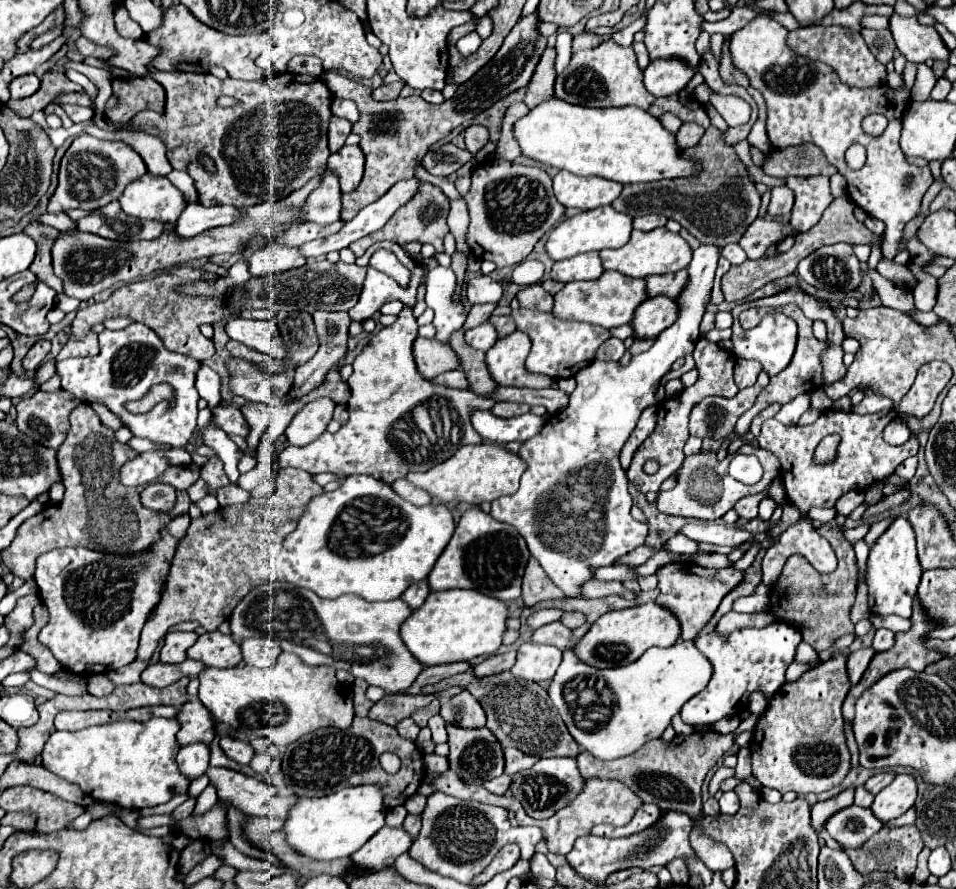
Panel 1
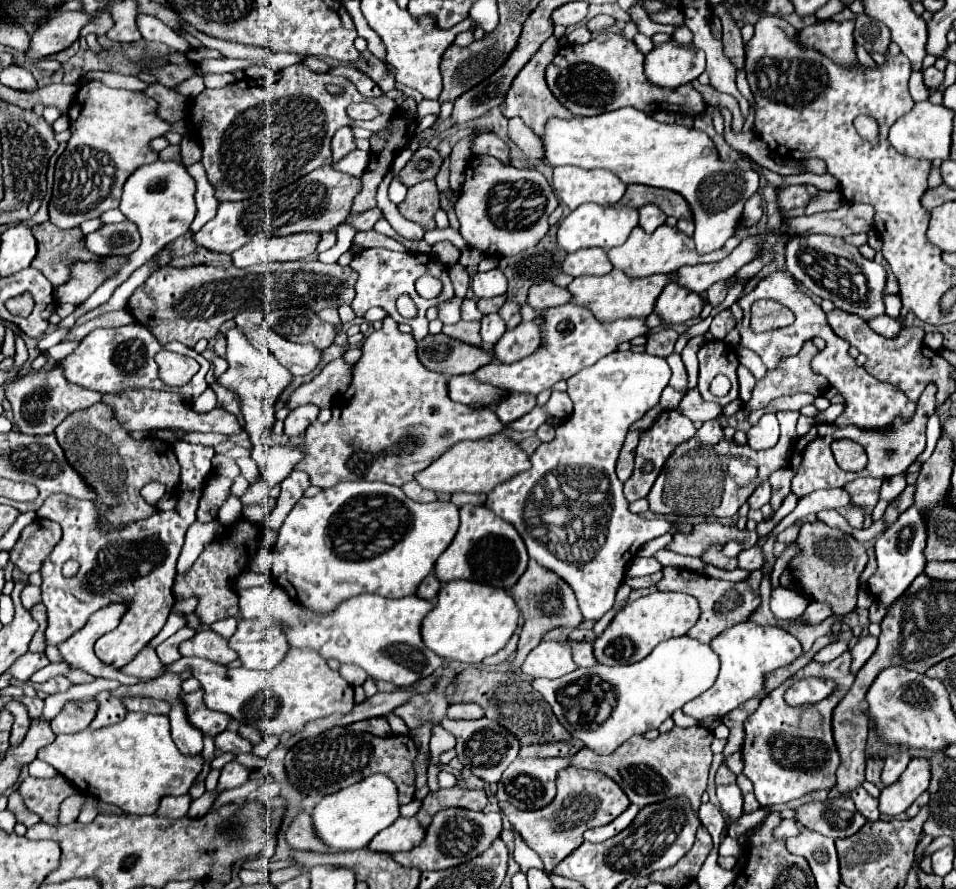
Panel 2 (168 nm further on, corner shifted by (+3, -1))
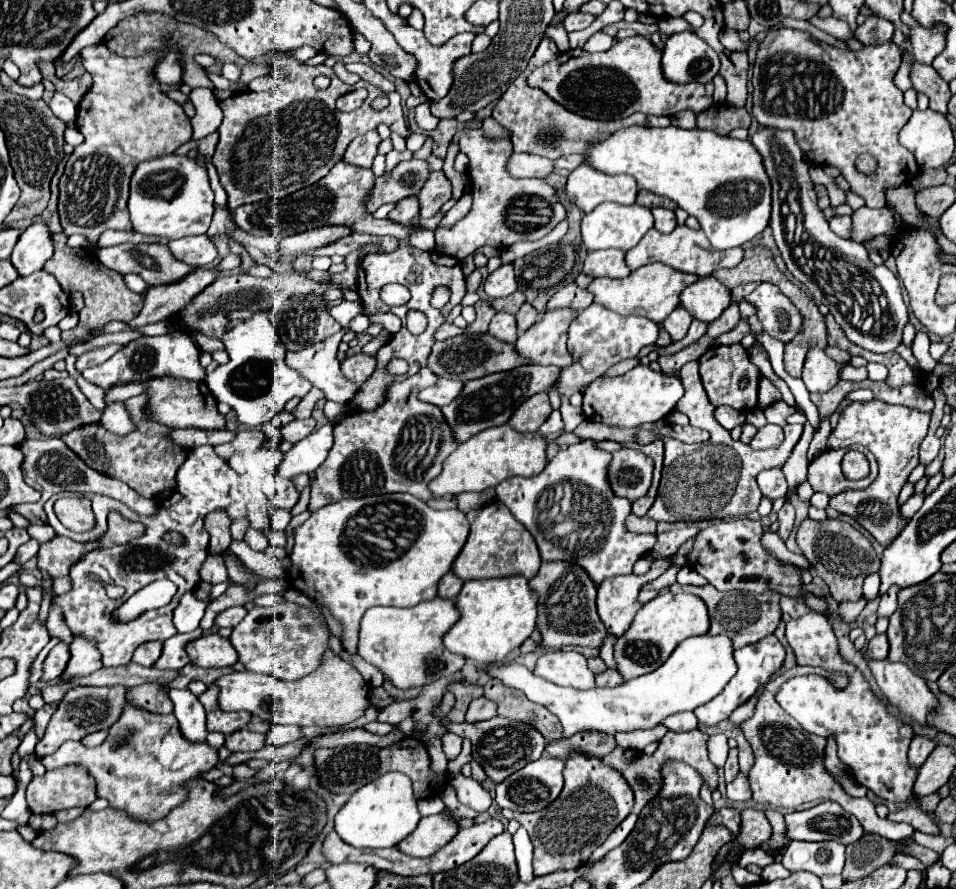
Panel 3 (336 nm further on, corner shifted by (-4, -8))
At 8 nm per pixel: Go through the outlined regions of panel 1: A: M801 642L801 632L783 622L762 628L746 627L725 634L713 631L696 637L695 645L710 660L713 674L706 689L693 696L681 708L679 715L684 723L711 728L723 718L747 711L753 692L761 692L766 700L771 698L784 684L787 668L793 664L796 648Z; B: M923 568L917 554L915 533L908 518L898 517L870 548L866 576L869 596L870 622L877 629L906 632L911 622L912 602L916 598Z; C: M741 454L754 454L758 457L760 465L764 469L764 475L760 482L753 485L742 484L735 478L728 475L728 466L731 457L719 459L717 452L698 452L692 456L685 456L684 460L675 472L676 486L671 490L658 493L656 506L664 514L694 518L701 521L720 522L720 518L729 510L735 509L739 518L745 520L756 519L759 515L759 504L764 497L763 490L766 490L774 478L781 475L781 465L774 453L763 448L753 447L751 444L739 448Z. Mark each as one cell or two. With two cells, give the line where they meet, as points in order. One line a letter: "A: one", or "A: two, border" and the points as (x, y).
A: one
B: two, border (871, 613), (896, 613), (908, 618)
C: two, border (761, 492), (744, 495), (734, 507)

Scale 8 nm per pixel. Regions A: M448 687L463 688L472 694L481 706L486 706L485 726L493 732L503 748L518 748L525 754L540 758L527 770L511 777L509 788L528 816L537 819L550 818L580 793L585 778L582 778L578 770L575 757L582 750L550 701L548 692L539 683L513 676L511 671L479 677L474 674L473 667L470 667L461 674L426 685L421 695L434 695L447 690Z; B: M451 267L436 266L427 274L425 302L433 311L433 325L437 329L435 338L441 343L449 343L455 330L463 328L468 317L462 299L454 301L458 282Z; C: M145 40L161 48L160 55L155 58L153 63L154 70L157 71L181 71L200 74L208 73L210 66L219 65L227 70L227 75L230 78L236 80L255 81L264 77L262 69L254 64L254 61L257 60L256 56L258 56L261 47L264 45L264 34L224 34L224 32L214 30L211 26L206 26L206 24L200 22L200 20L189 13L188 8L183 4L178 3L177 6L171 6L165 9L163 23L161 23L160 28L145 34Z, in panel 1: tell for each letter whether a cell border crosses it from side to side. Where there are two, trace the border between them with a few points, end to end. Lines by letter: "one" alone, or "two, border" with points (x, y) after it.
A: two, border (574, 757), (555, 756), (540, 759)
B: one
C: one

